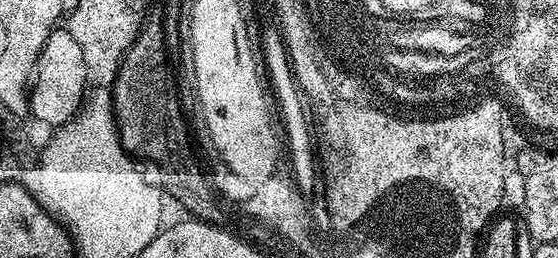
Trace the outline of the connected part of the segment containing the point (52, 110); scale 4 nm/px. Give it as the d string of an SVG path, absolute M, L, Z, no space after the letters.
M58 29L47 37L47 45L37 58L37 66L33 69L29 96L29 115L39 122L46 123L49 129L56 129L73 120L74 115L81 110L86 98L85 85L90 82L88 67L85 64L83 49L79 41L68 29Z

